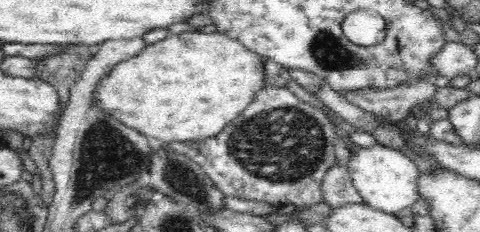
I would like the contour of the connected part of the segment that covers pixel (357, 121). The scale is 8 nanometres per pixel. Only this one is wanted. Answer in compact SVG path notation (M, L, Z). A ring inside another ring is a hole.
M322 80L322 89L316 96L324 103L324 106L330 108L345 122L357 128L356 131L369 132L378 127L376 126L376 115L371 112L364 112L360 107L346 101L344 96L334 91L326 81Z

